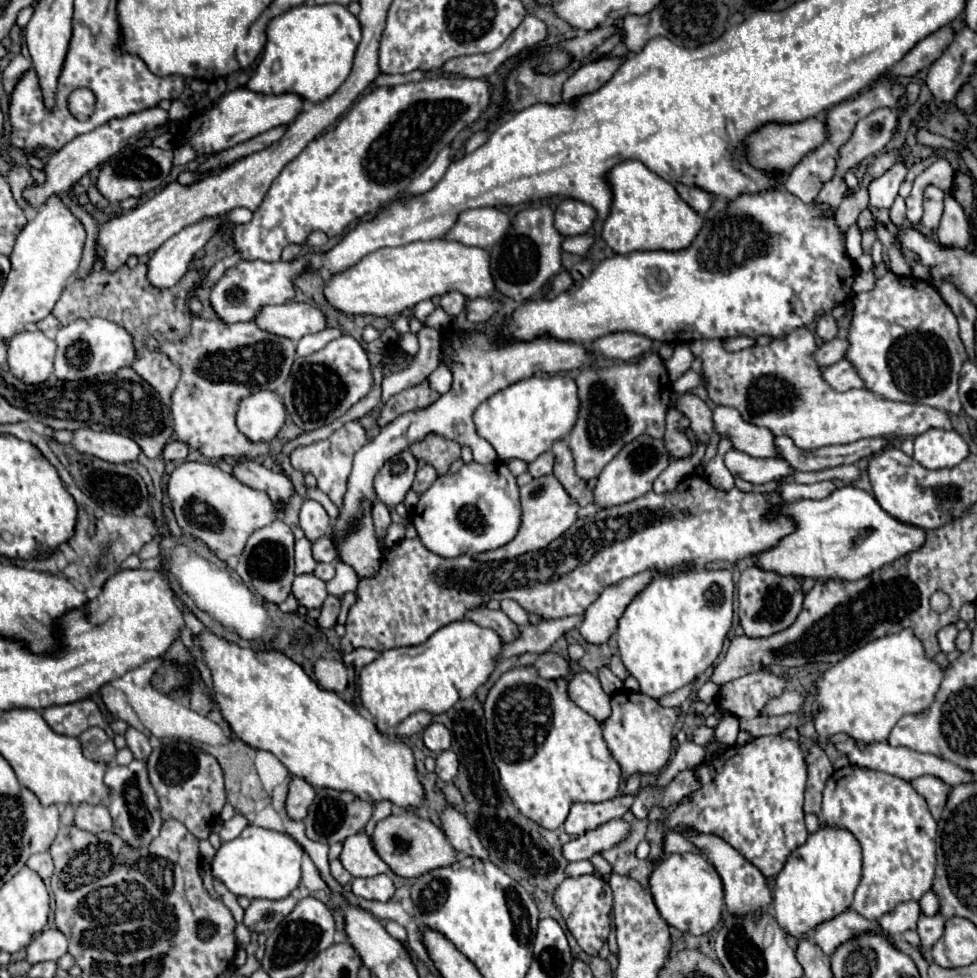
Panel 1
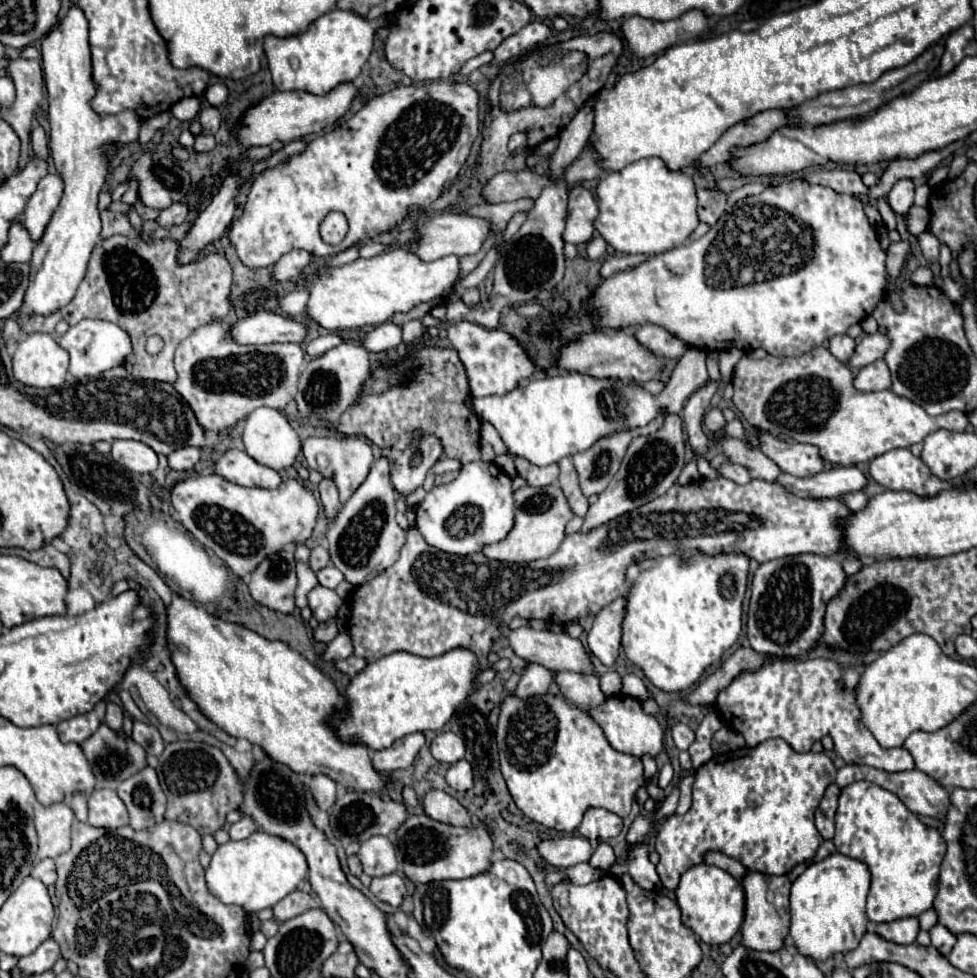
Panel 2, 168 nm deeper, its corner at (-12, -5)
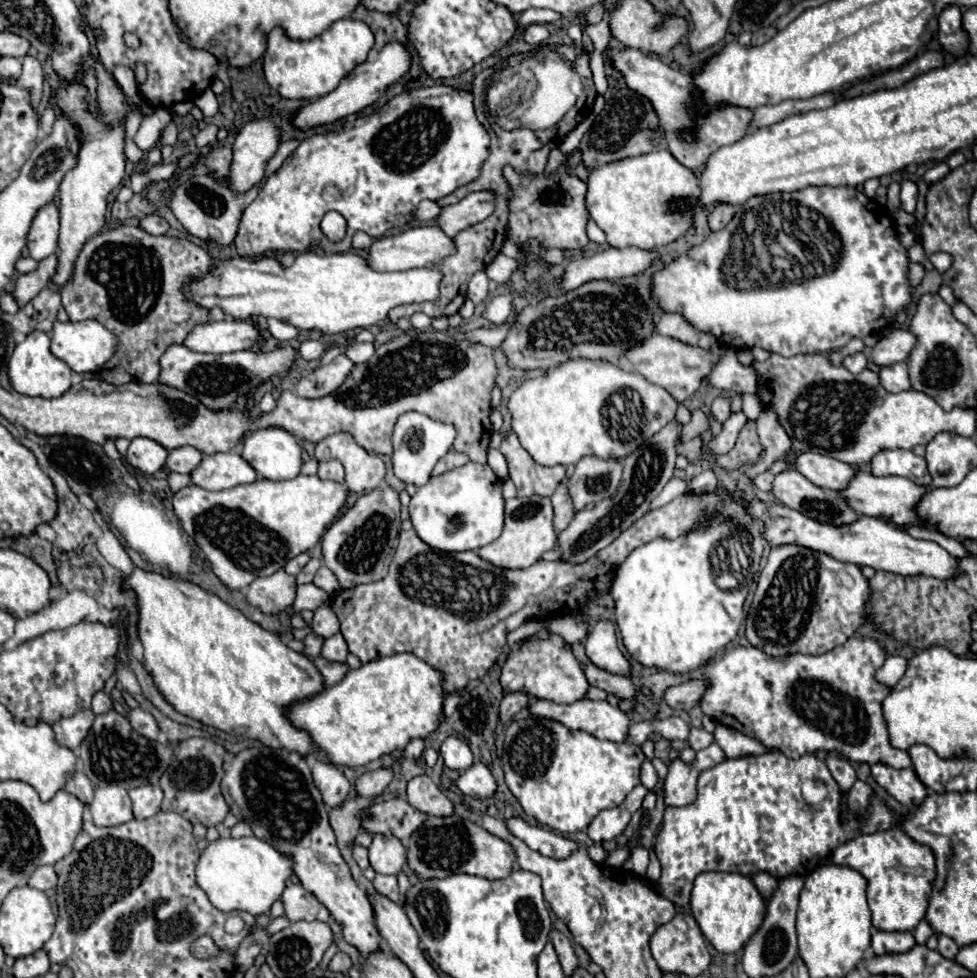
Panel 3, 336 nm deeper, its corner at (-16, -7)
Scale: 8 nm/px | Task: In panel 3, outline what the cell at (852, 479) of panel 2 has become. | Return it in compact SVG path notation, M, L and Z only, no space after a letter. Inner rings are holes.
M858 471L856 479L852 479L852 483L848 483L848 487L840 491L840 495L844 495L844 499L848 499L848 503L852 503L856 511L860 511L860 515L870 515L870 517L888 515L896 525L922 525L912 509L926 491L928 491L926 487L918 487L916 483L904 477L876 477L872 473Z

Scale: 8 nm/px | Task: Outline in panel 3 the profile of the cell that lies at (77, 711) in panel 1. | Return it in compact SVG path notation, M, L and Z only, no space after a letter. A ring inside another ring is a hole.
M84 709L68 719L60 719L58 723L52 725L56 733L56 741L68 749L78 749L80 743L84 741L84 735L88 735L92 723L94 723L94 713L90 709Z

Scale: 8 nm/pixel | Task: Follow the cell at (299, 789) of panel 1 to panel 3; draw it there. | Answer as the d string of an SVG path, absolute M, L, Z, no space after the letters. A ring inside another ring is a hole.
M316 761L316 765L312 767L312 777L314 777L314 783L320 789L320 795L328 807L336 807L346 801L350 783L332 763Z

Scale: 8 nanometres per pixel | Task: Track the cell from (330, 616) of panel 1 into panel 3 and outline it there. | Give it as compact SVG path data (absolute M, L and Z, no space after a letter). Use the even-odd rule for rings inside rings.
M308 635L306 639L304 639L304 655L306 657L318 657L320 655L320 651L322 651L322 643L324 643L324 639L320 639L320 635Z

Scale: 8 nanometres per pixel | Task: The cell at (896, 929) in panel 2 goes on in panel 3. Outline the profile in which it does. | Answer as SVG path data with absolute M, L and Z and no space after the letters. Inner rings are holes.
M872 929L872 949L874 949L876 955L908 951L914 945L916 945L916 941L914 941L914 935L910 931L880 931L880 929Z

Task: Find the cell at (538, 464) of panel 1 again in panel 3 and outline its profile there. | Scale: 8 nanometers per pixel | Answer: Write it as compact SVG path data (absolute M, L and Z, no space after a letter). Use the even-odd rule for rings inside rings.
M508 431L508 437L500 445L502 455L508 459L510 479L514 481L518 495L544 495L550 497L558 483L564 479L564 467L542 467L538 465L528 451L520 445L518 437Z

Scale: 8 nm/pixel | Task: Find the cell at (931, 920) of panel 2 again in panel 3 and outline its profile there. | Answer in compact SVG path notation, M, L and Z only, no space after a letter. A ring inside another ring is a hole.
M922 919L922 921L918 923L918 927L914 929L914 937L916 937L916 943L924 945L924 943L926 943L926 939L928 939L930 935L934 935L934 931L932 931L932 925L930 925L926 919Z

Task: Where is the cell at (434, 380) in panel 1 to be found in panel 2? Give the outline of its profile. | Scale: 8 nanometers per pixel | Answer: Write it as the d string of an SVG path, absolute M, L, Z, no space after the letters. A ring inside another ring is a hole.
M688 349L674 367L664 391L658 395L618 379L596 379L592 375L572 371L556 377L530 379L508 395L470 399L470 403L476 415L480 413L482 421L496 427L512 455L526 457L530 463L544 467L558 463L562 457L586 451L602 437L644 427L660 413L680 413L686 399L710 381L704 359L706 353L702 349Z

